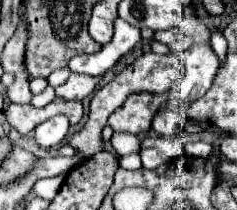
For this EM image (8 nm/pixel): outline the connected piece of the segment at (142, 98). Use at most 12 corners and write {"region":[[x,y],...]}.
{"region":[[135,93],[109,117],[115,131],[145,135],[165,95]]}

